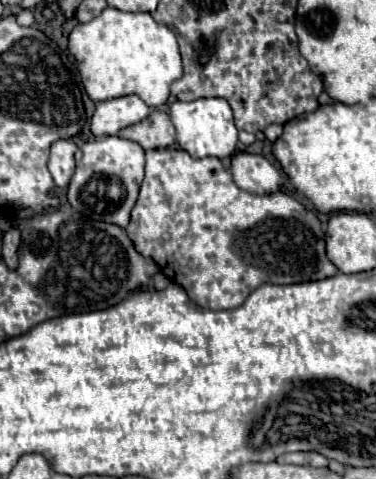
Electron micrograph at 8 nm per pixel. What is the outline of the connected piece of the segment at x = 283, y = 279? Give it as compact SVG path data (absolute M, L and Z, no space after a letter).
M155 149L147 151L147 165L145 165L145 179L139 191L139 199L131 211L131 223L125 227L129 239L135 243L135 249L143 257L151 257L159 269L175 283L179 283L187 295L201 307L205 309L235 309L239 307L251 291L255 291L261 283L303 283L303 281L317 281L317 279L327 279L337 273L337 267L327 259L325 255L325 235L321 229L321 221L317 219L315 213L307 211L297 199L291 195L277 191L275 195L251 195L243 189L239 189L233 181L233 175L229 169L223 167L223 163L215 157L205 157L205 159L191 159L191 155L183 149Z

